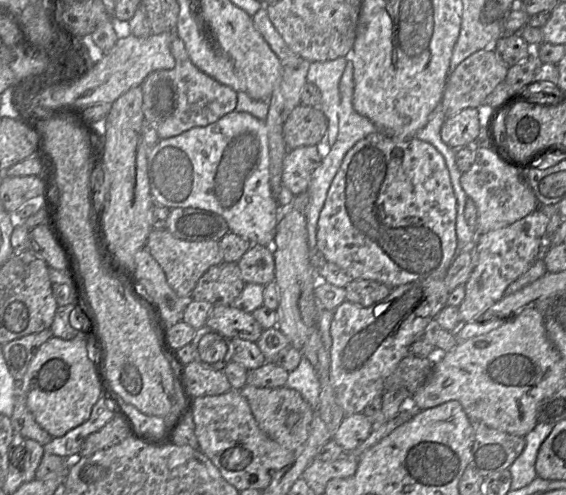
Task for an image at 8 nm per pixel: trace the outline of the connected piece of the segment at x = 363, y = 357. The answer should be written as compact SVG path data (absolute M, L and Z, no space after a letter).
M444 278L409 282L392 288L382 301L363 307L344 301L333 311L330 326L332 345L330 349L330 379L338 404L345 416L363 413L364 408L376 397L382 396L385 379L395 370L399 362L409 355L410 345L424 332L429 323L446 306L449 296Z

